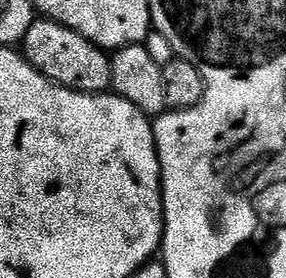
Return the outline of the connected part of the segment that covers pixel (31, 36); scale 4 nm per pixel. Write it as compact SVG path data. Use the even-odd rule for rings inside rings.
M38 18L26 34L22 45L22 55L35 66L43 76L55 84L75 92L85 92L91 96L104 94L112 86L112 61L105 49L94 42L82 38L74 30L47 18Z

